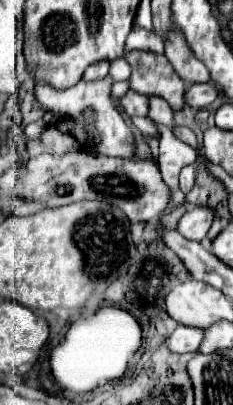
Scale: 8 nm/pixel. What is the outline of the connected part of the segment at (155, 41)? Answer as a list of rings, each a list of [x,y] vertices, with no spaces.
[[[136,25],[132,29],[132,33],[128,35],[124,53],[134,51],[134,49],[148,49],[148,51],[154,51],[154,53],[164,53],[164,41],[154,31],[148,31],[148,29]]]

